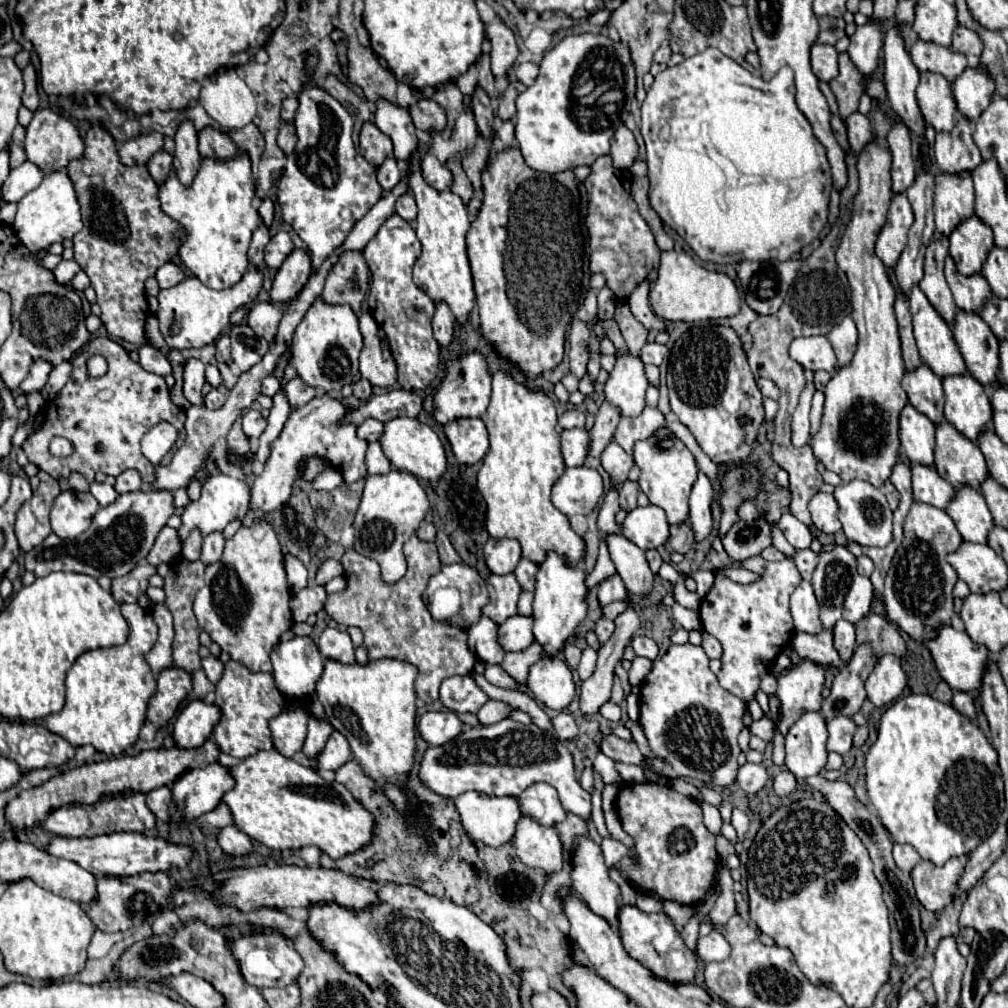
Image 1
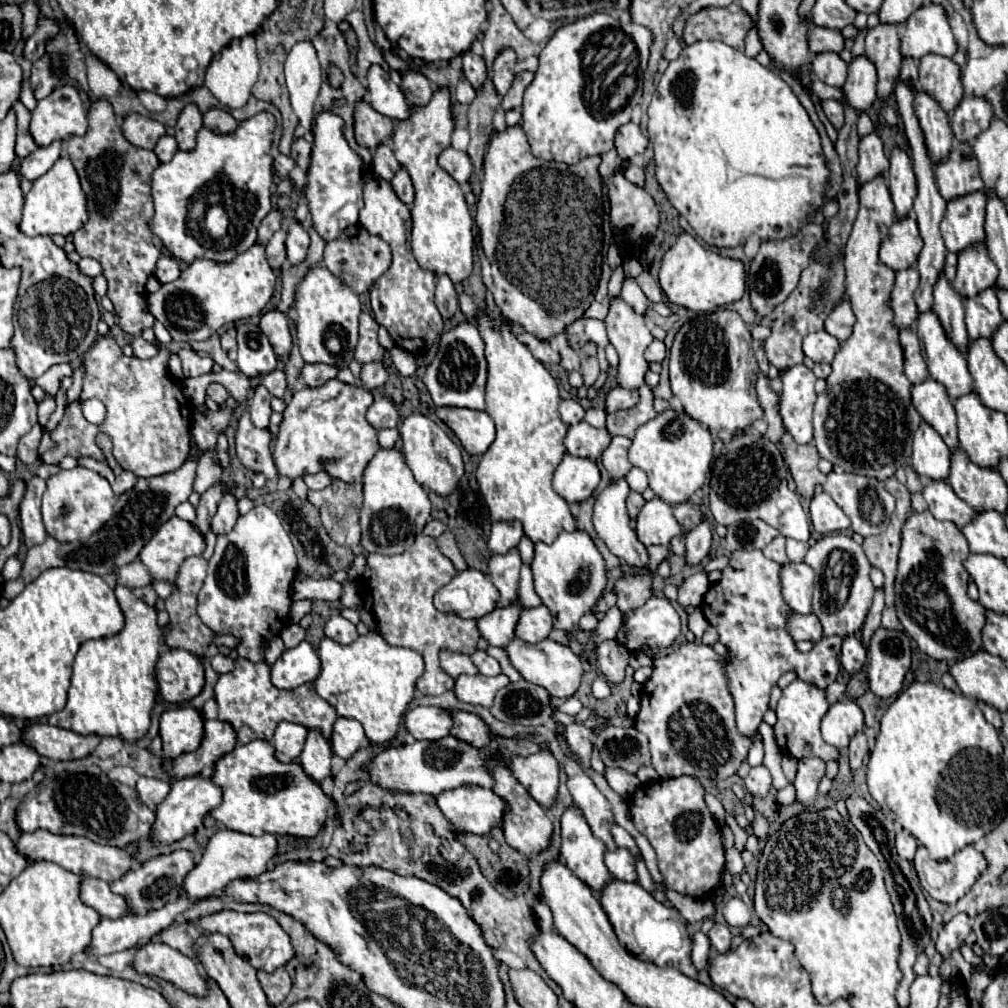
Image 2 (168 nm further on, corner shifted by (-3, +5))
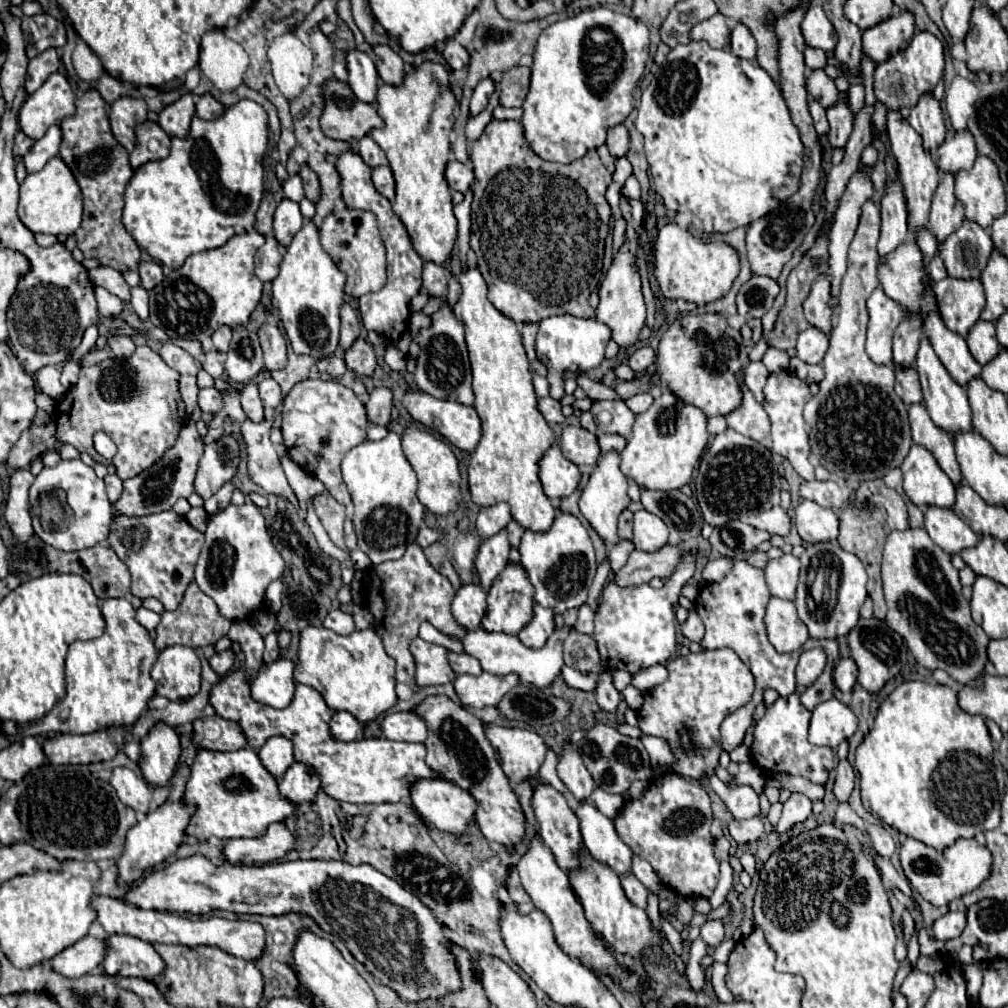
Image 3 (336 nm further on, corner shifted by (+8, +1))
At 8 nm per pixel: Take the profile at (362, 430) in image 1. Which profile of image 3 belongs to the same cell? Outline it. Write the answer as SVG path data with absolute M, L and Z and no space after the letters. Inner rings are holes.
M375 388L369 394L367 408L367 420L377 426L389 426L391 422L391 408L393 408L393 396L389 388Z

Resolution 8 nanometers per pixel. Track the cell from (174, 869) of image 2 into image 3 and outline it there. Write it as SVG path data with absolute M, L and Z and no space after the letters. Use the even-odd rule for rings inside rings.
M197 854L179 858L167 864L163 870L153 870L141 884L125 892L123 902L159 912L207 914L211 910L227 910L237 914L263 916L283 916L289 912L307 914L321 926L321 930L331 932L341 942L345 942L353 958L361 962L383 986L395 990L403 1002L439 1000L445 994L463 988L457 960L449 948L449 940L445 938L443 924L437 920L435 912L409 890L405 890L399 882L377 872L369 864L351 866L339 860L293 860L263 866L231 866L227 862L213 864L205 856Z

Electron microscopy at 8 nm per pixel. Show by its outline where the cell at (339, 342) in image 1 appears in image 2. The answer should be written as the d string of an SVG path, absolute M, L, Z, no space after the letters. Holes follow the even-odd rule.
M320 262L314 264L298 282L294 290L294 308L298 326L298 348L304 362L326 362L338 368L346 368L354 358L354 348L358 342L358 294L354 294L350 286L342 282L342 278L332 274Z

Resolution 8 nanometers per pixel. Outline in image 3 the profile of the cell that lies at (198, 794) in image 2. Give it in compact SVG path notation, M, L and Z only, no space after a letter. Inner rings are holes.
M183 798L181 800L171 800L165 802L161 806L157 806L155 810L151 810L149 814L145 814L143 820L139 820L129 832L127 832L127 842L125 842L125 852L121 854L121 858L117 860L119 866L119 882L121 884L129 884L137 878L143 876L145 870L153 868L155 864L163 862L165 858L169 858L171 854L175 854L175 850L179 848L183 836L185 836L185 828L191 820L191 816L195 814L197 806L195 804L187 804Z

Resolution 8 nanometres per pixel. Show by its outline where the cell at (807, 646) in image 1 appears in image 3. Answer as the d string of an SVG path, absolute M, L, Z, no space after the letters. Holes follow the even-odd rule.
M771 598L767 604L765 626L769 642L777 652L793 652L799 650L807 640L807 626L797 616L795 604L791 600Z

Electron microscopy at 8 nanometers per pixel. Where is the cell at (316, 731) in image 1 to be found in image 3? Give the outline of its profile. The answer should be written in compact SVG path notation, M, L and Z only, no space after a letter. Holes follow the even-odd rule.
M293 762L287 772L283 774L283 780L279 782L279 790L285 798L291 798L295 804L301 804L305 800L315 800L315 794L321 786L321 780L311 768L303 762Z

